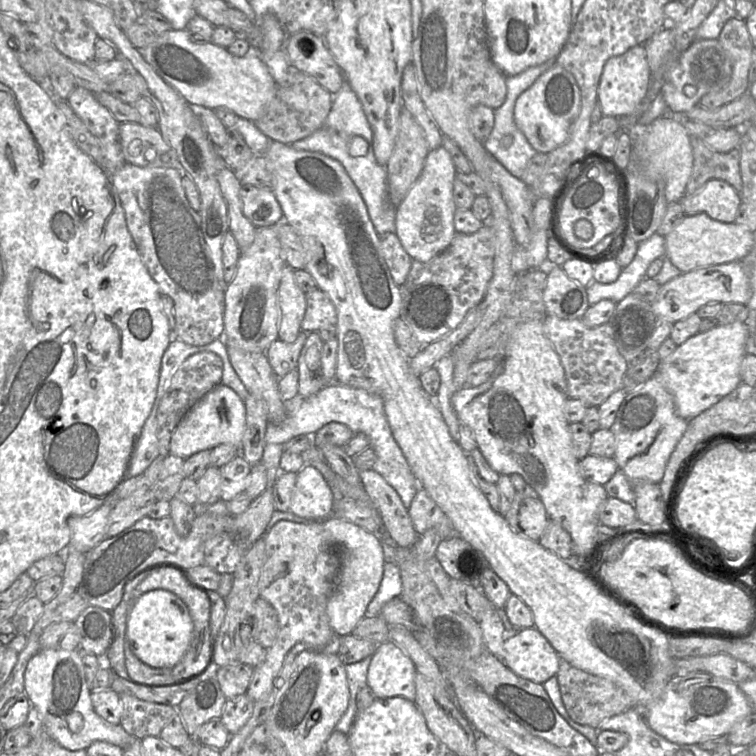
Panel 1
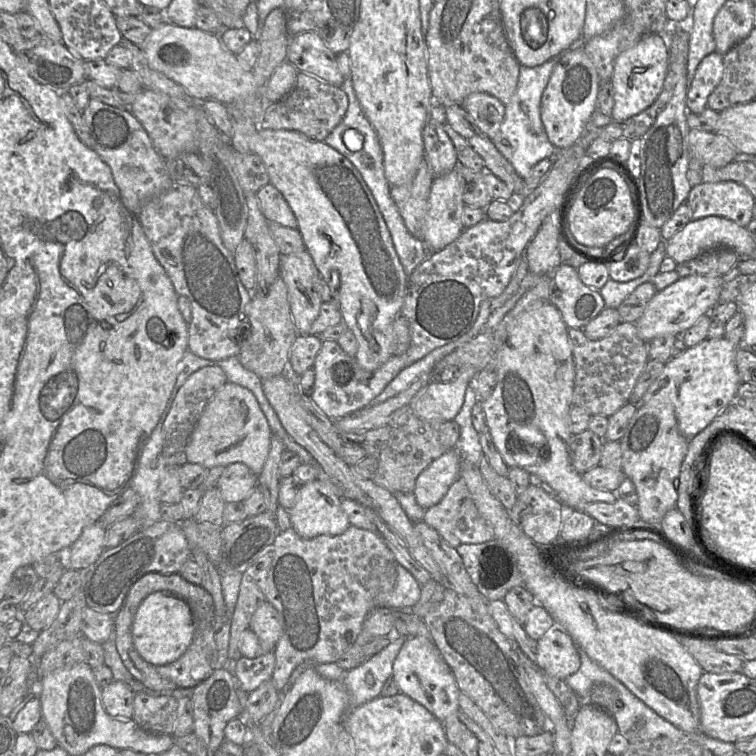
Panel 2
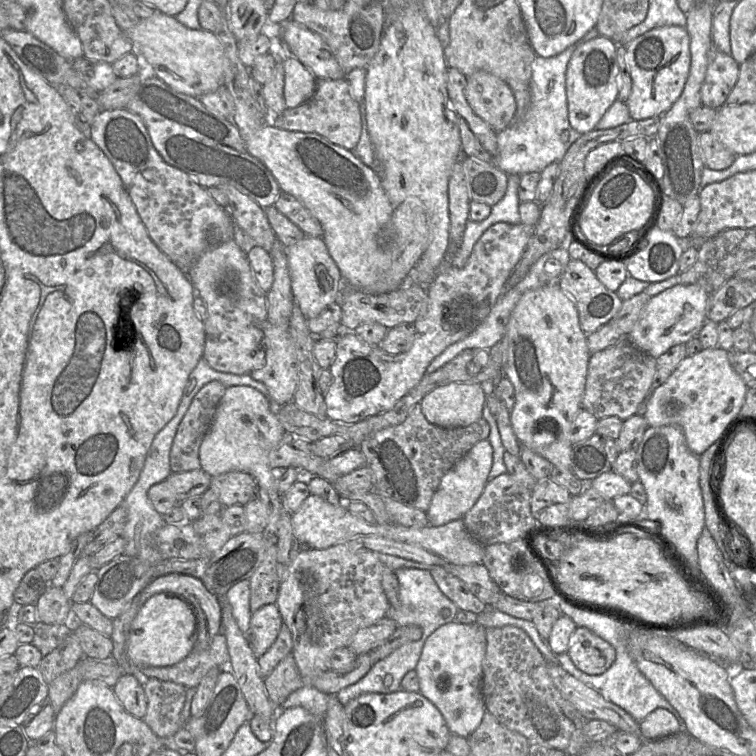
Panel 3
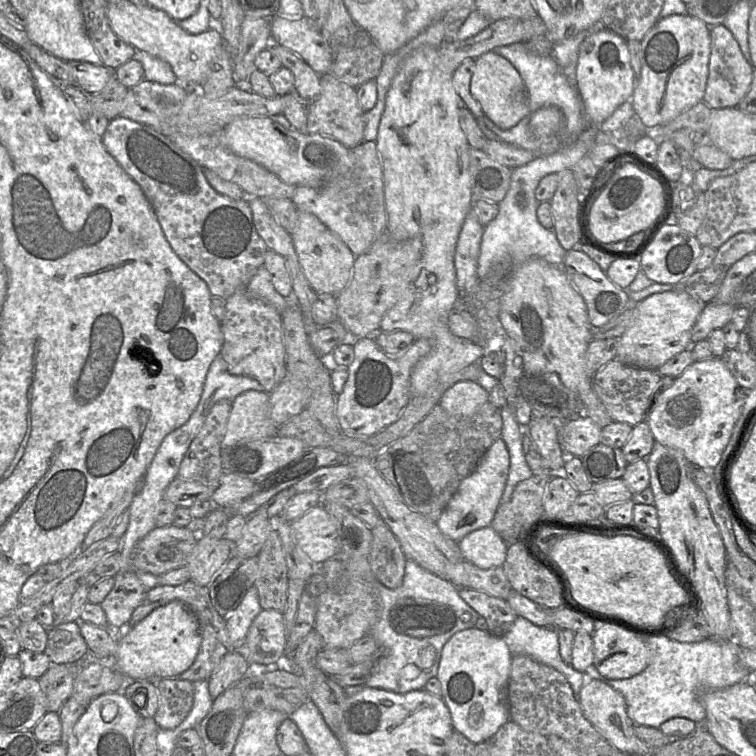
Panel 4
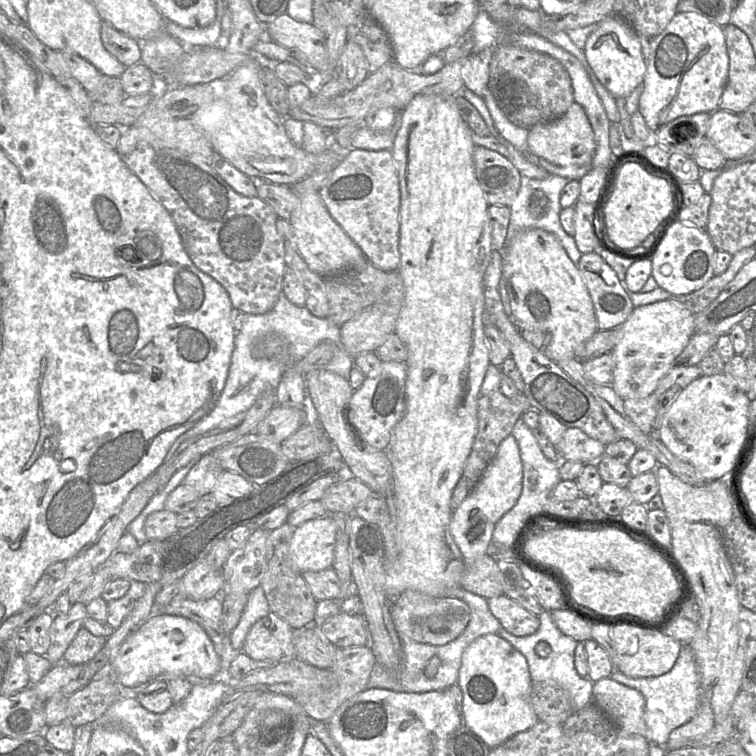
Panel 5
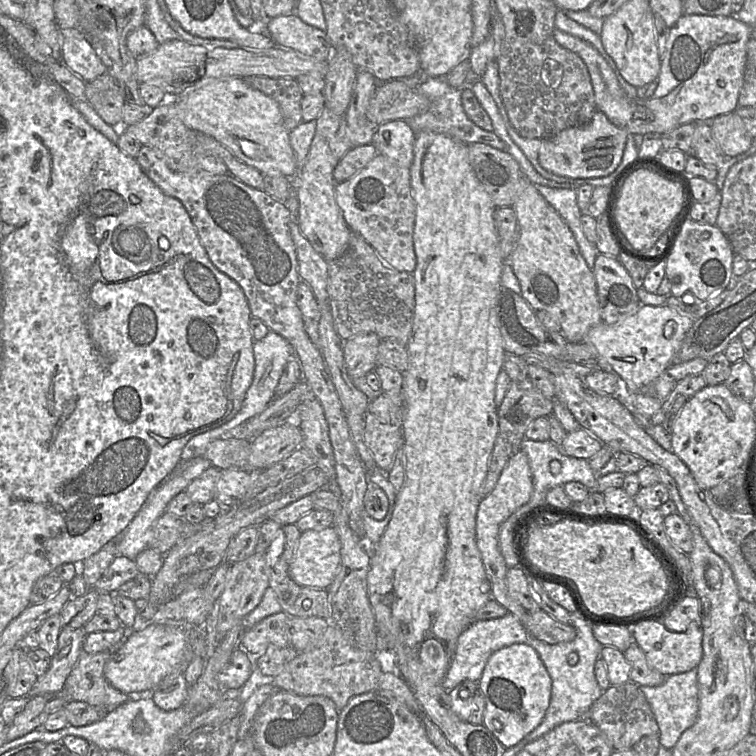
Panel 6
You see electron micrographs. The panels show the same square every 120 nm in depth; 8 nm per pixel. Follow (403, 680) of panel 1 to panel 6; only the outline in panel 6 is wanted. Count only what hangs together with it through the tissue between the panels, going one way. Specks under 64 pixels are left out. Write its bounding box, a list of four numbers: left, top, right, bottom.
[478,643,551,748]

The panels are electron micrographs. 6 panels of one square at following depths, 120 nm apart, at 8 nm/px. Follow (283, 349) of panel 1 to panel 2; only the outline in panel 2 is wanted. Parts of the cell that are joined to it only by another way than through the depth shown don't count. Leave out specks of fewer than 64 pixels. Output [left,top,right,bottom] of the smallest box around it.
[289,333,323,375]

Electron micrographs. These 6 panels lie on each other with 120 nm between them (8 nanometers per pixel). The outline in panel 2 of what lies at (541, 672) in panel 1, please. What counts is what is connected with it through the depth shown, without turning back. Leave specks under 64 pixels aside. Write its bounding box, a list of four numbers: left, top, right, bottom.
[535,625,582,679]

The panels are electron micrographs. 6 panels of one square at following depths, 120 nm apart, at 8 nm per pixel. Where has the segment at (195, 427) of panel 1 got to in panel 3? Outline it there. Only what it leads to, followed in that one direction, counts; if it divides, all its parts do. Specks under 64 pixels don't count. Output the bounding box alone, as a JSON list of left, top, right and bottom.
[199,386,286,537]

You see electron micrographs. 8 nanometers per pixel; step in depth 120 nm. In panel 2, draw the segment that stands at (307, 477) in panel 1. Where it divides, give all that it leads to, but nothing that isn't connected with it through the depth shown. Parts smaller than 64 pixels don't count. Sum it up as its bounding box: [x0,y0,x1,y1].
[289,479,351,539]

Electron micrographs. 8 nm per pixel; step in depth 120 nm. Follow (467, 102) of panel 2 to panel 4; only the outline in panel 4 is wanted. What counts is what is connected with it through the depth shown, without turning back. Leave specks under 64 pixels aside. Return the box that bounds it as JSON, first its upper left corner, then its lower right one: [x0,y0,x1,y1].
[470,51,530,129]

